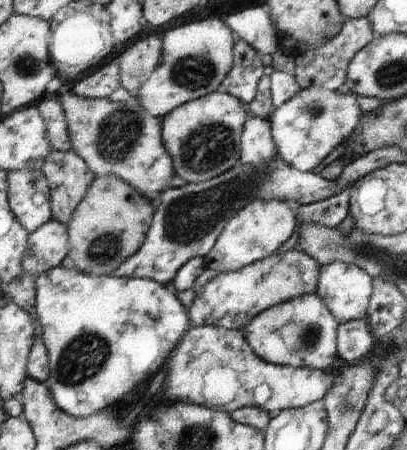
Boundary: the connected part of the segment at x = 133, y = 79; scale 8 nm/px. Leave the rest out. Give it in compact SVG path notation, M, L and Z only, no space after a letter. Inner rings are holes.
M151 34L133 42L126 52L117 58L120 69L120 87L136 95L142 84L159 65L162 58L162 40Z

